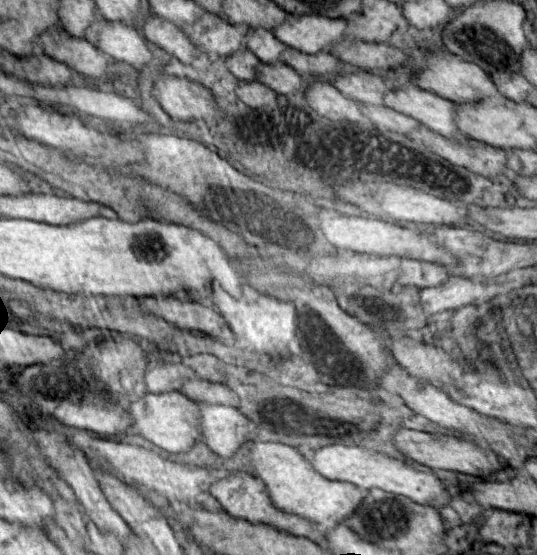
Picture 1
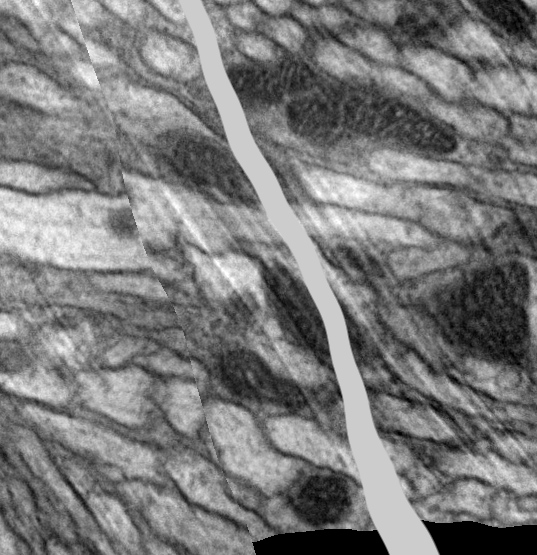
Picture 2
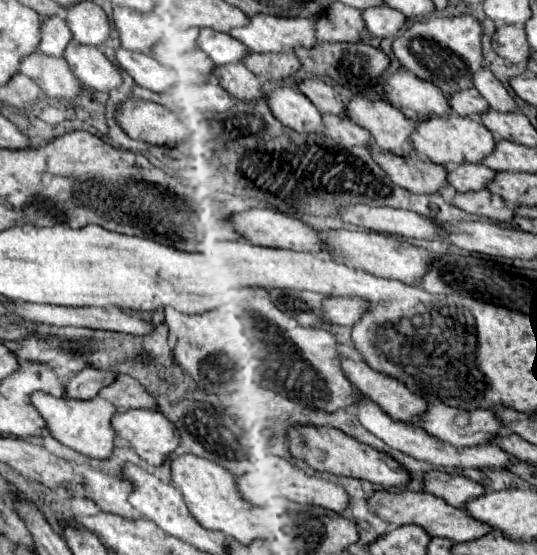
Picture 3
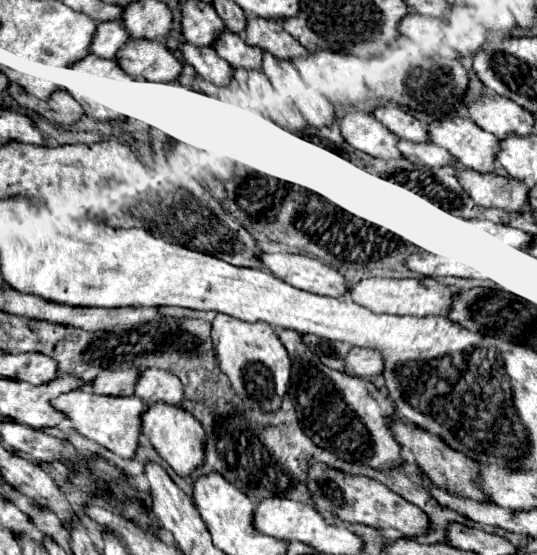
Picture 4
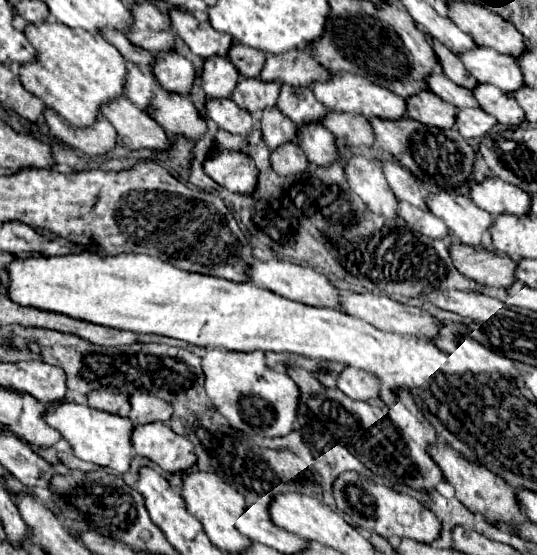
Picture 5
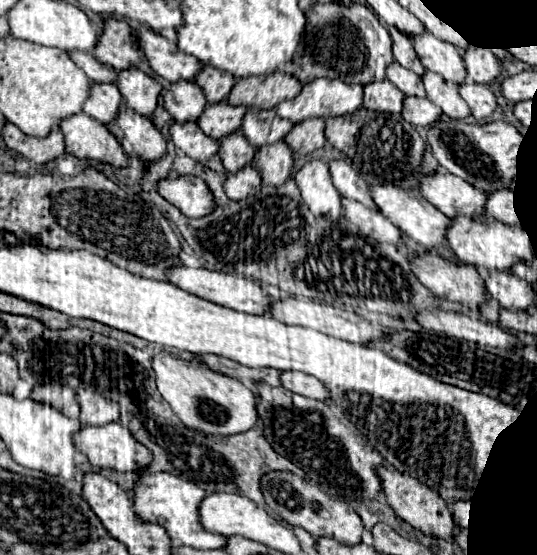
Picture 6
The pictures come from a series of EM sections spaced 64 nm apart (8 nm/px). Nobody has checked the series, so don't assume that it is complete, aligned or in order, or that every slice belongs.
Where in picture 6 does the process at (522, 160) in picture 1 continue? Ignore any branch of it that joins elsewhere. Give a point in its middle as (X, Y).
(509, 291)

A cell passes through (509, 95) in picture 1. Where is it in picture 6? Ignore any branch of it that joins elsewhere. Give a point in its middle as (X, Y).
(505, 205)

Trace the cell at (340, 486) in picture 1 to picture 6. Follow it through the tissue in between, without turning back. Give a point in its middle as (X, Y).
(168, 500)

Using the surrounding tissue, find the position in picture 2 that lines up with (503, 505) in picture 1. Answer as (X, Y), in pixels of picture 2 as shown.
(478, 476)

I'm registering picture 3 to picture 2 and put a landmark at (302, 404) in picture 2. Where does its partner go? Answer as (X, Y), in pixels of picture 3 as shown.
(272, 442)

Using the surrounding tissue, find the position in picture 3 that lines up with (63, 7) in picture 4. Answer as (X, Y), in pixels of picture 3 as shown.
(22, 5)

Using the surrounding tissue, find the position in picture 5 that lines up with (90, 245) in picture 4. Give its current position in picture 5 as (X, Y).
(91, 273)

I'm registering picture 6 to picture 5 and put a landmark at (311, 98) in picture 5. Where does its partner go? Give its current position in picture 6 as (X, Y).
(270, 113)

